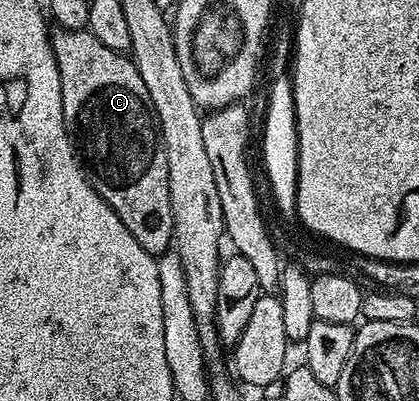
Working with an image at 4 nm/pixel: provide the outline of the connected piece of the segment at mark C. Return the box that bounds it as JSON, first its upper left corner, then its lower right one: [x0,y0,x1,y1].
[51,29,174,256]

